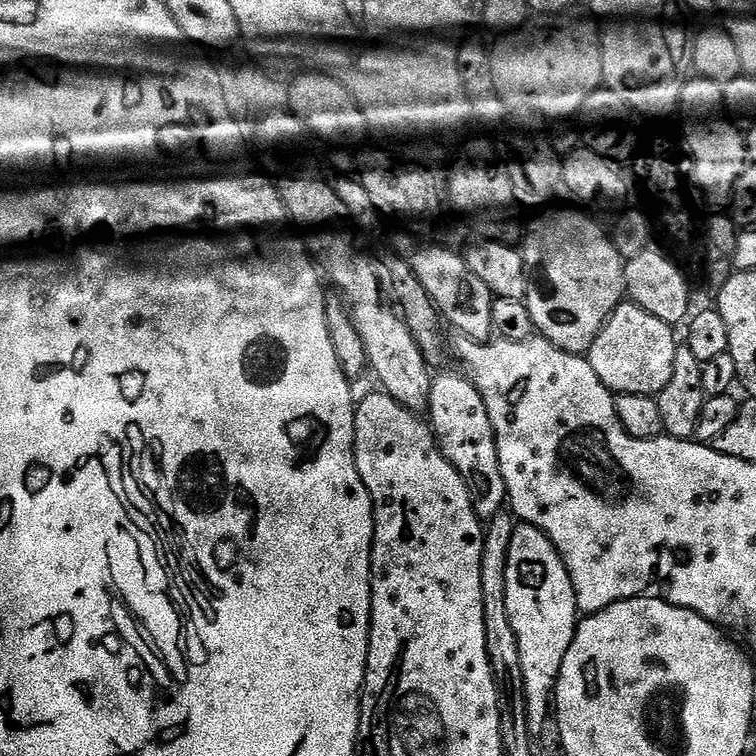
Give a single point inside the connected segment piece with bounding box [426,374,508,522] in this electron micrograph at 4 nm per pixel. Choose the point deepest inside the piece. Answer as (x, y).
(458, 417)

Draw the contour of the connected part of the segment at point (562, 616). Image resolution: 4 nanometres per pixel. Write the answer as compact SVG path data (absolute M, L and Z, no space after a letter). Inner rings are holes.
M517 523L514 538L510 538L510 554L506 562L506 614L510 614L510 626L514 626L518 654L522 658L528 730L539 734L550 724L556 680L562 670L562 658L566 658L570 642L574 642L578 609L572 579L558 550L548 535L532 524Z

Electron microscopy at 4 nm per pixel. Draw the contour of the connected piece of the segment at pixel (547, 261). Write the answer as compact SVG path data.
M580 210L576 212L560 212L557 216L548 216L522 243L522 251L524 254L524 266L528 270L528 294L526 303L530 310L530 318L534 318L534 326L537 333L543 339L548 340L556 348L561 348L564 352L574 352L577 354L587 353L589 346L594 342L594 338L598 338L598 334L604 329L605 322L611 318L612 312L625 299L626 289L624 287L624 266L625 260L618 254L618 250L613 246L611 239L595 224L592 220L587 220L585 213Z

